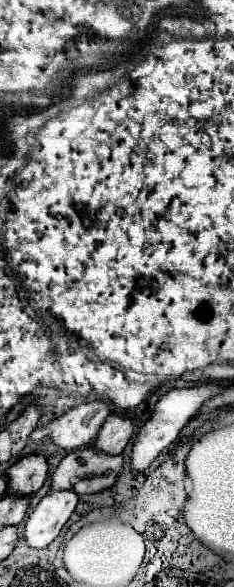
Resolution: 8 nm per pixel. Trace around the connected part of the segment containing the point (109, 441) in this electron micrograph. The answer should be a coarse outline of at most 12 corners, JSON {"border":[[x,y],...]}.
{"border":[[112,413],[96,437],[96,449],[122,453],[136,419]]}

